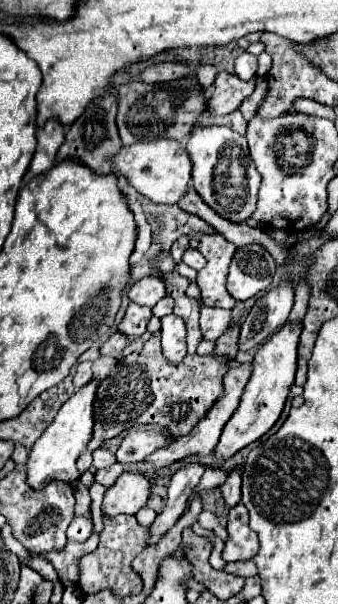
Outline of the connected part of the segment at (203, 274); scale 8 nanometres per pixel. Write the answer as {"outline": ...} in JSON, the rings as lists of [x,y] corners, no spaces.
{"outline":[[[209,234],[201,238],[199,252],[207,258],[207,266],[197,274],[197,286],[205,306],[235,308],[237,300],[227,292],[227,274],[229,262],[235,254],[235,244],[221,234]]]}

